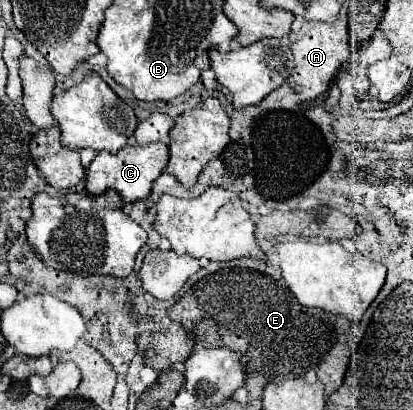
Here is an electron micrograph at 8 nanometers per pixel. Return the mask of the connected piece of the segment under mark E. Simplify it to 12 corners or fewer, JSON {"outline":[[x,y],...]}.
{"outline":[[223,267],[171,305],[241,357],[261,393],[335,345],[327,311],[281,279]]}

